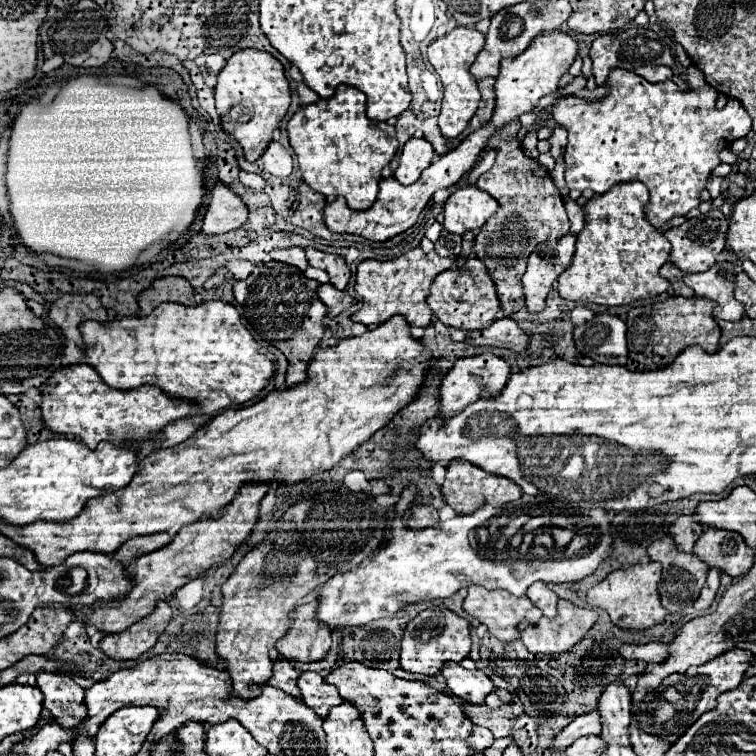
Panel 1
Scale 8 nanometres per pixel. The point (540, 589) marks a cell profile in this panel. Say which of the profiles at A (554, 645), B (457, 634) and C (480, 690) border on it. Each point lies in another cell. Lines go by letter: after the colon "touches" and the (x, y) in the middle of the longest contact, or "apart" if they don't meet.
A: touches (556, 614)
B: apart
C: apart

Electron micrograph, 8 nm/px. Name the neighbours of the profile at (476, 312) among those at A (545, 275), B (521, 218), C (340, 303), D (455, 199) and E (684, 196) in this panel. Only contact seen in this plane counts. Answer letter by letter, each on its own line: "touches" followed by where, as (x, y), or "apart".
A: apart
B: touches (492, 281)
C: apart
D: apart
E: apart

